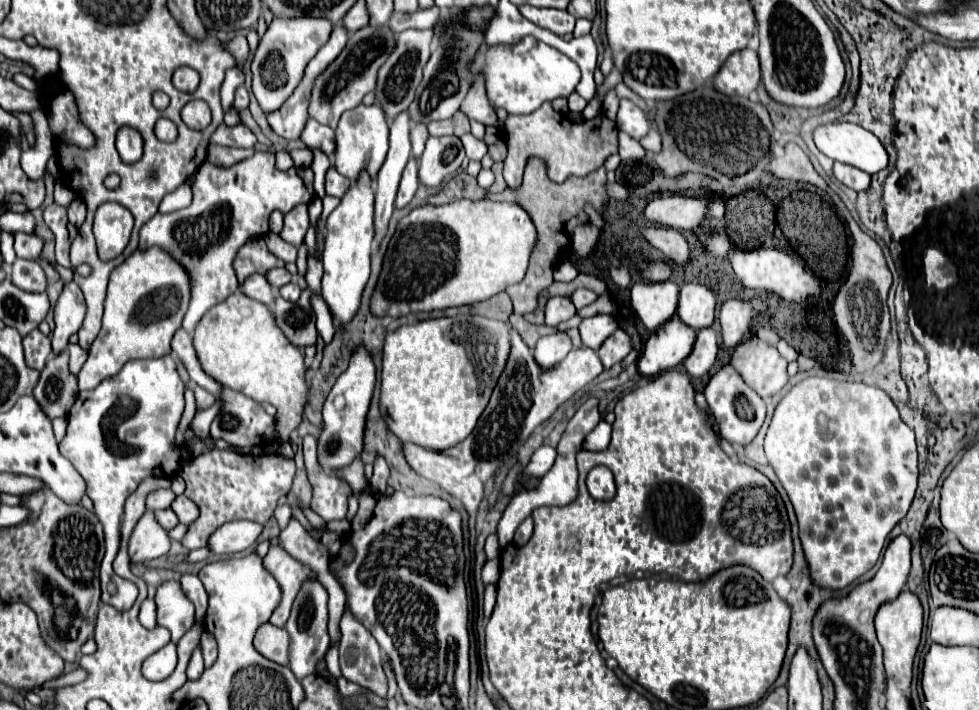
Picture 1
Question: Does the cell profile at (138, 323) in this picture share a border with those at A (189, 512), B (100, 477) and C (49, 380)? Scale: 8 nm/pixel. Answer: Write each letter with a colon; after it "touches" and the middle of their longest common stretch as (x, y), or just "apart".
A: apart
B: touches (121, 368)
C: touches (77, 383)

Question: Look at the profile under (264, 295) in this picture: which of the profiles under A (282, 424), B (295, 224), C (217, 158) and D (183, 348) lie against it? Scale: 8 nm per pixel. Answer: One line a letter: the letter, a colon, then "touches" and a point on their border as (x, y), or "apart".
A: touches (254, 299)
B: apart
C: apart
D: apart

